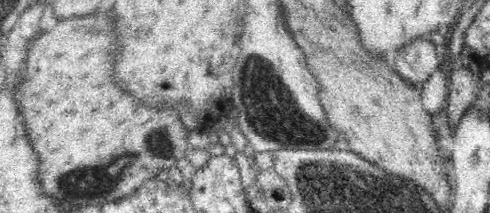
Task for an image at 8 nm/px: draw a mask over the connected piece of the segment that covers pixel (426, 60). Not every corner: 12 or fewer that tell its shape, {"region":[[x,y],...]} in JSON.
{"region":[[415,40],[397,54],[405,82],[425,82],[441,65],[437,47]]}

